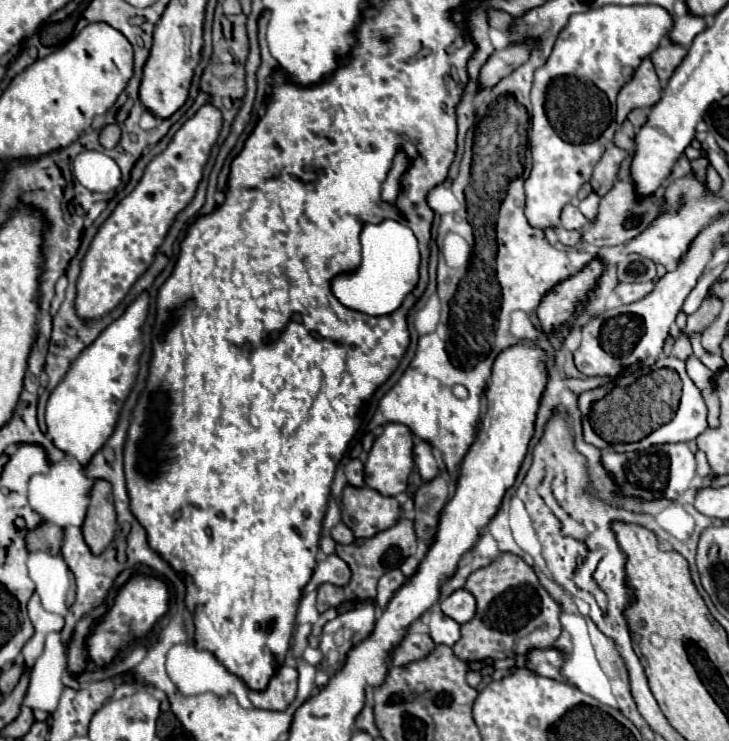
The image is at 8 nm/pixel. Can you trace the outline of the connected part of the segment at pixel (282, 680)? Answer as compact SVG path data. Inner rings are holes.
M281 665L277 673L271 677L267 689L253 691L249 689L249 699L257 709L283 711L297 693L297 669L289 665Z

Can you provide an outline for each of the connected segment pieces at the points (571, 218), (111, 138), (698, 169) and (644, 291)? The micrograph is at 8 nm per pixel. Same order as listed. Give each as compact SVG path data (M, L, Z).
M565 205L561 211L561 227L565 229L583 229L587 225L585 215L577 209L577 205Z
M107 125L107 127L103 127L101 137L99 137L99 141L101 141L101 145L103 145L105 149L113 149L113 147L119 143L119 139L121 139L121 129L119 129L117 125Z
M707 157L693 159L693 161L691 161L691 167L693 167L695 177L697 177L701 183L705 183L705 175L707 175L707 167L709 167L709 159L707 159Z
M647 281L647 283L619 283L617 293L619 293L623 303L633 303L633 301L639 301L645 295L649 295L653 291L653 287L655 287L653 281Z

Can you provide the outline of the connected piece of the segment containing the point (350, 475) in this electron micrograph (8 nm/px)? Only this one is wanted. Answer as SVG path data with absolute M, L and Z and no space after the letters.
M351 459L345 467L345 477L347 483L353 483L355 487L363 487L363 461L361 459Z

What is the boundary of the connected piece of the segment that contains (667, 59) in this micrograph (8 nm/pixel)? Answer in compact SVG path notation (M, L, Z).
M673 41L661 43L661 47L651 55L651 59L655 63L655 69L657 69L657 75L659 75L663 85L669 81L675 67L683 61L685 55L687 55L687 49L683 45L673 43Z

